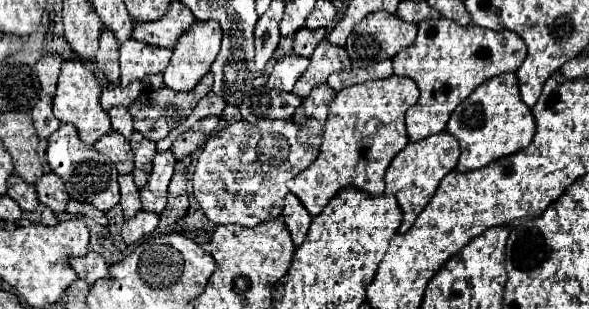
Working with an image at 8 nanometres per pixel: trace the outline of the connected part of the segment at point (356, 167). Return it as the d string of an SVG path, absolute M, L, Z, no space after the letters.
M389 76L385 80L371 80L371 82L349 86L337 92L335 100L329 104L329 118L325 122L323 144L321 144L321 152L317 160L289 182L289 190L301 200L301 204L307 208L307 212L313 218L319 216L319 212L327 206L327 202L343 188L351 186L351 188L367 192L369 196L383 194L383 188L385 188L383 174L387 166L391 164L391 160L395 158L395 154L399 154L409 142L407 132L405 132L405 112L417 102L417 98L419 98L417 84L411 78L401 78L401 76Z

